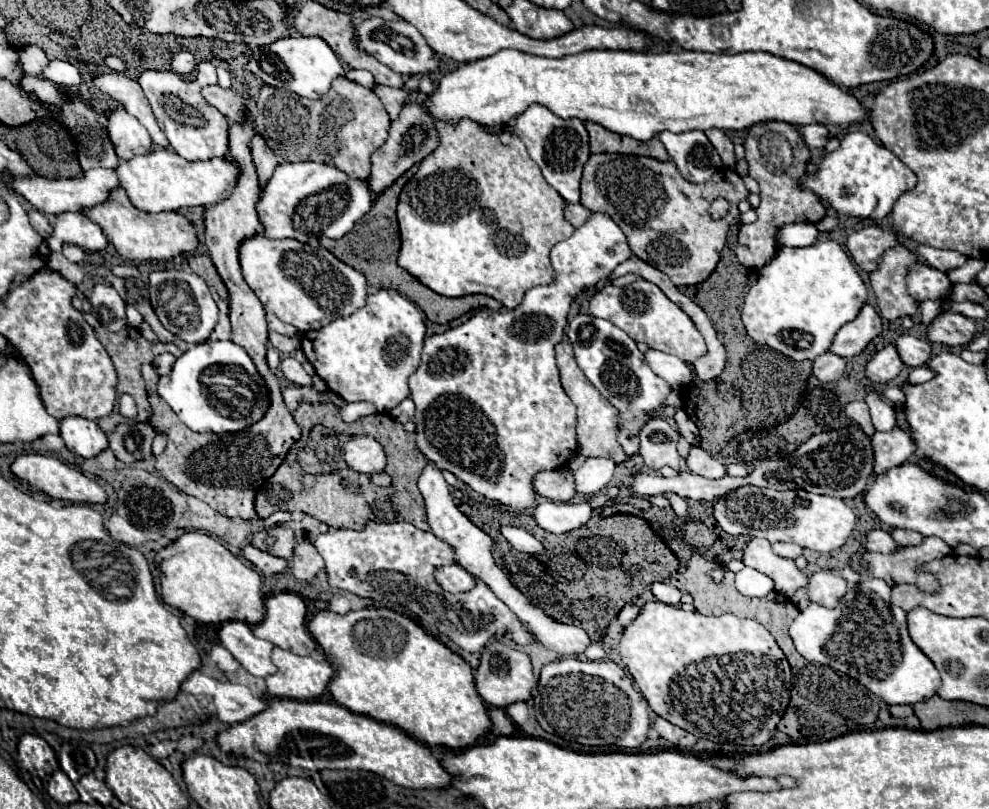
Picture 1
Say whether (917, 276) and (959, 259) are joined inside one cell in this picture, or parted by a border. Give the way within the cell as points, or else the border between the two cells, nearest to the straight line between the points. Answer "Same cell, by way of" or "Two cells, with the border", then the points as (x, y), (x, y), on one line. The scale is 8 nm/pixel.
Two cells, with the border (919, 260), (926, 262), (927, 264), (929, 264), (929, 266), (933, 266), (933, 268), (937, 268), (937, 270), (943, 270), (943, 272), (948, 273)

